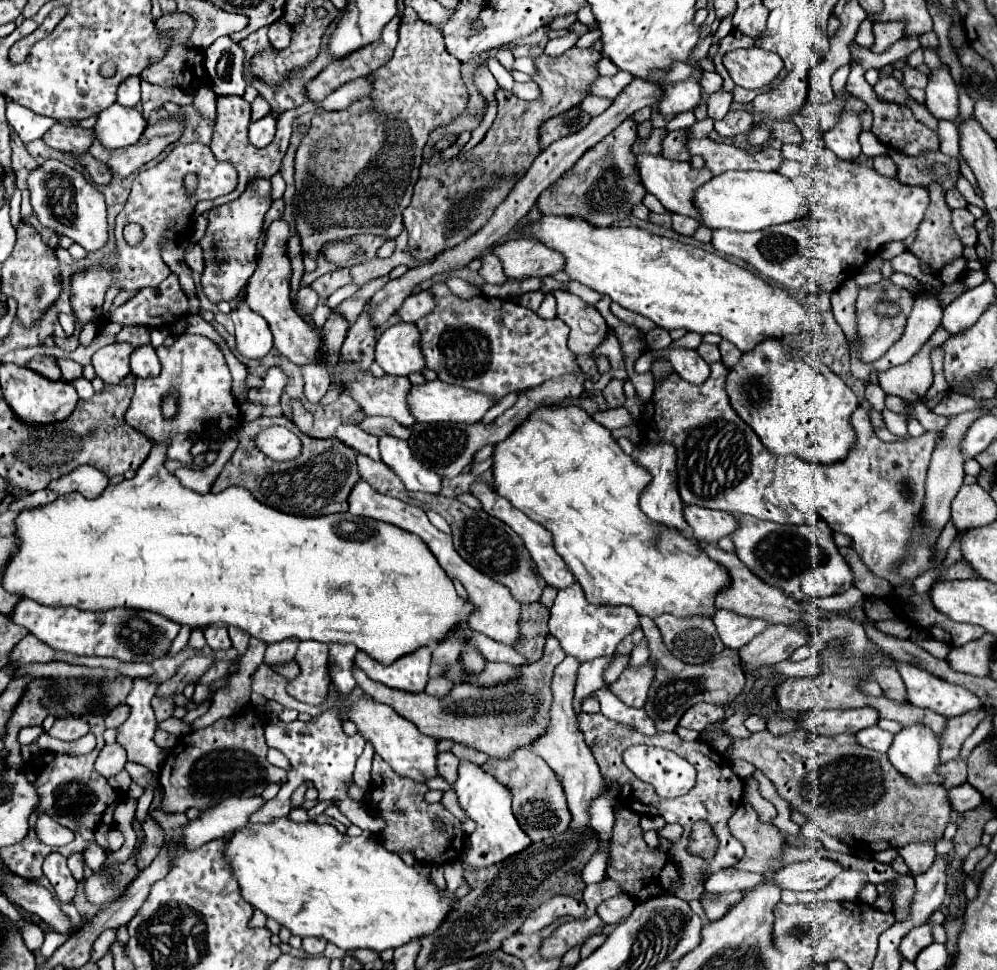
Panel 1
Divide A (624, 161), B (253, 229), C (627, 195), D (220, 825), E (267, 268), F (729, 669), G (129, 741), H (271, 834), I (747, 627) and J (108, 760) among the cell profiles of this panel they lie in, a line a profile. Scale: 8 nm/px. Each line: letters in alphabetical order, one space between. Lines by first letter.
A C
B
D
E
F
G
H
I
J

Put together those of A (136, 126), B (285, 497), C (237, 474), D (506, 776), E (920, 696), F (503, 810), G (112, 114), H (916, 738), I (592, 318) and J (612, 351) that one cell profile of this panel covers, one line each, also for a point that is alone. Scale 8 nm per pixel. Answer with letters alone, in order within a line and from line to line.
A G
B C
D
E
F
H
I
J

